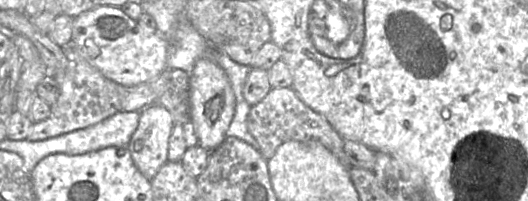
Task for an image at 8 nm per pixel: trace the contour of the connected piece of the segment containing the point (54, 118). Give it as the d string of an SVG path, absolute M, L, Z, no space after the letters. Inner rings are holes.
M73 42L62 48L64 48L68 64L63 72L59 72L54 76L60 88L59 97L51 105L49 117L34 122L31 132L25 140L38 141L56 137L89 127L120 112L118 83L106 78L99 70L87 62L79 54Z

